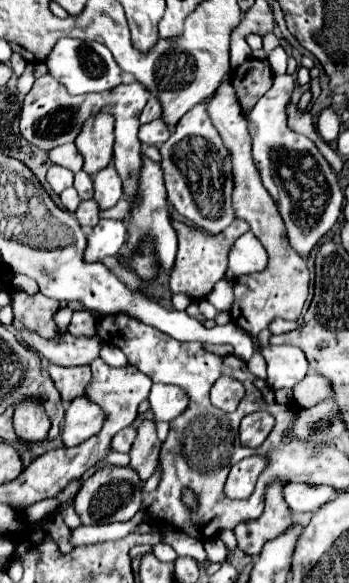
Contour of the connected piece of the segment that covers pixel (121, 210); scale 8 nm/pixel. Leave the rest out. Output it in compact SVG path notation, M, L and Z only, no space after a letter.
M121 198L113 208L109 210L101 210L101 218L113 218L113 220L125 220L129 214L129 204L125 202L125 198Z

